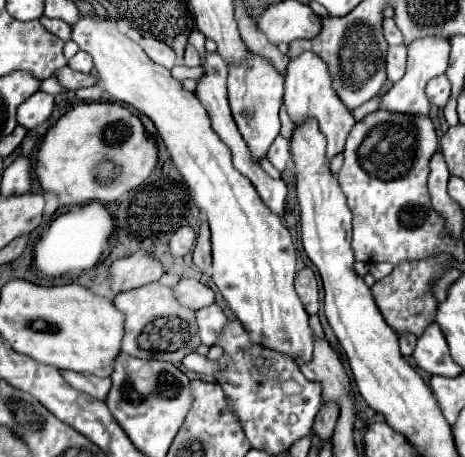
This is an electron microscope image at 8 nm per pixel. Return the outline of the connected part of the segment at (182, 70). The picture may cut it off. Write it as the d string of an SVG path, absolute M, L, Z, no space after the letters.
M175 66L171 70L171 74L177 78L177 80L194 79L198 81L203 76L203 70L201 68L185 68L185 66Z

